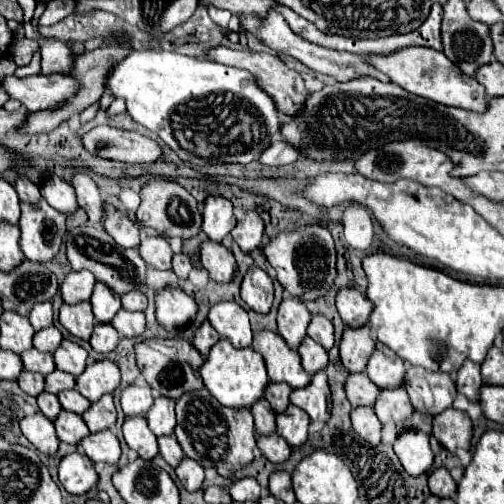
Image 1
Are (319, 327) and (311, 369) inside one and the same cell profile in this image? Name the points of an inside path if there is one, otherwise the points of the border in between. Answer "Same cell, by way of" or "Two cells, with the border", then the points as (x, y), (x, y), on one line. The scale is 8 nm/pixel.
Two cells, with the border (307, 336), (320, 343), (329, 352)

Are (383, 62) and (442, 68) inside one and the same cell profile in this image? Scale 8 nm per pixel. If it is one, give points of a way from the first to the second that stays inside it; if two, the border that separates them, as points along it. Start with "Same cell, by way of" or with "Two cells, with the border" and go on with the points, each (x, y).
Same cell, by way of (413, 64)

